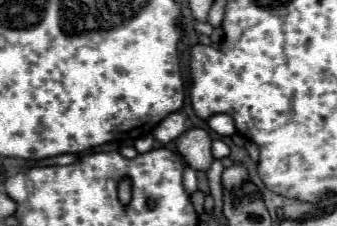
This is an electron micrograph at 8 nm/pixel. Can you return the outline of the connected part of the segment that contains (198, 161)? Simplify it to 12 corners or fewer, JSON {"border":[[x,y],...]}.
{"border":[[203,128],[183,132],[177,152],[193,170],[215,160],[211,136]]}

